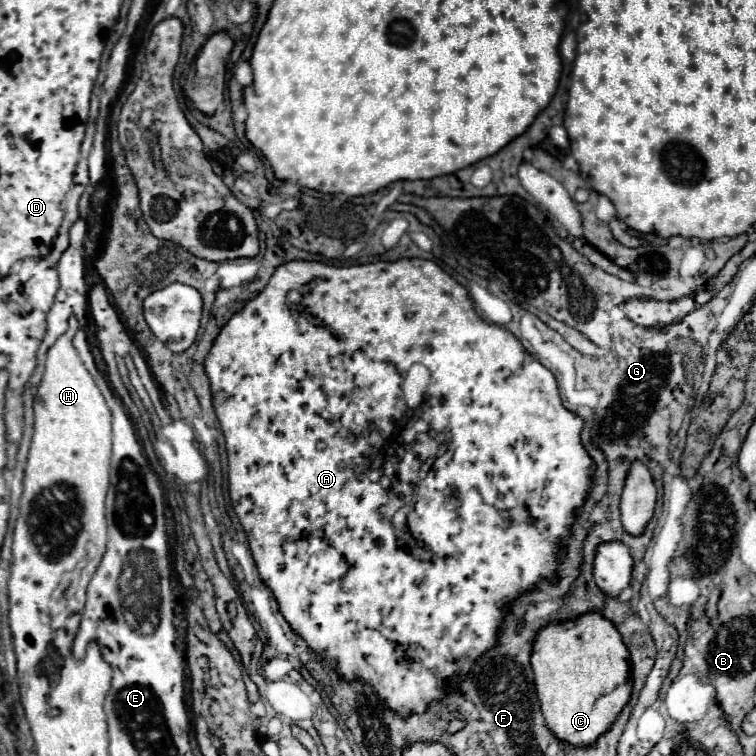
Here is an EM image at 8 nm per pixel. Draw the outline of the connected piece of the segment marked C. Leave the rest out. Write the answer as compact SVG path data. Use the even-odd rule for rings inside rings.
M599 612L543 626L533 640L531 666L547 726L571 746L593 744L599 734L609 730L631 696L629 650L613 622Z

